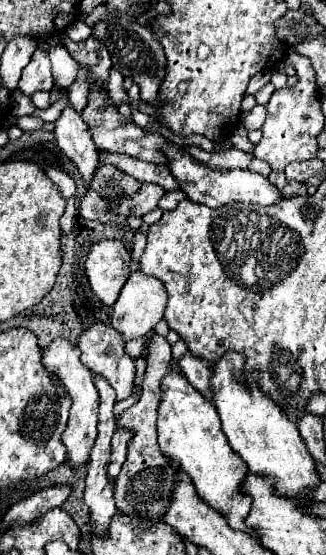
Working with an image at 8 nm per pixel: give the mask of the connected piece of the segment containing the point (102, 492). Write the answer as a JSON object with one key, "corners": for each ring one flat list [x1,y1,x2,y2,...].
{"corners":[[95,375,95,387,99,391,99,425,97,425,97,439,95,445,91,449,91,463,89,463,89,471,87,471,87,487,85,487,85,503,89,507,91,513,91,521,97,525,99,531,107,531,111,517,115,515,117,507,113,501,113,485,107,479,107,465,111,463,111,437,117,429,115,425,115,417,113,417,113,405,115,405,115,391,111,389,111,385,103,379,99,379,99,375]]}

